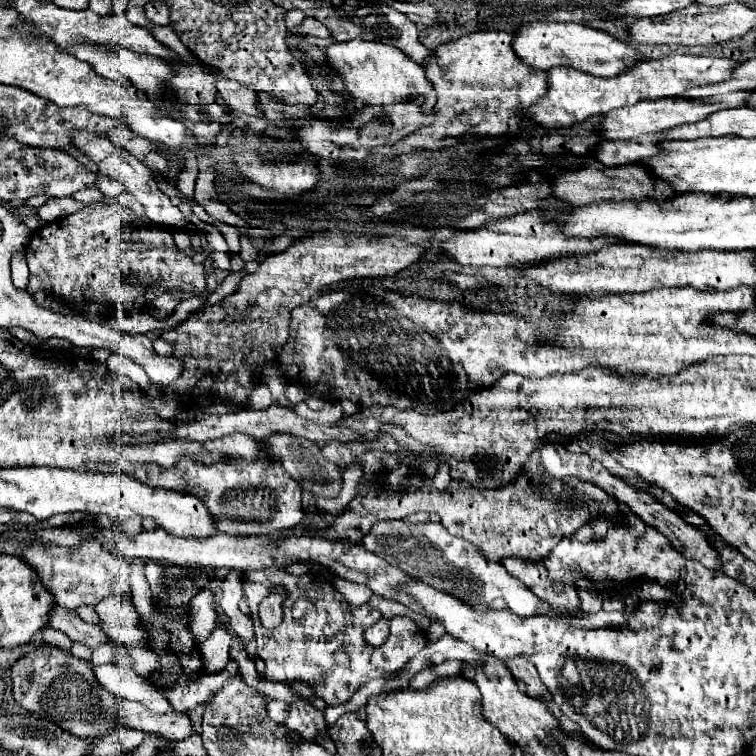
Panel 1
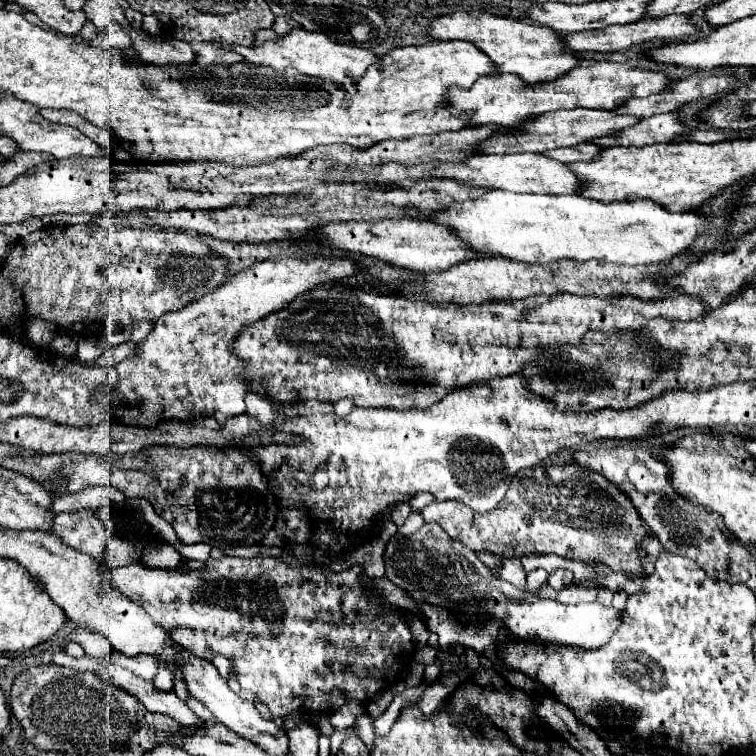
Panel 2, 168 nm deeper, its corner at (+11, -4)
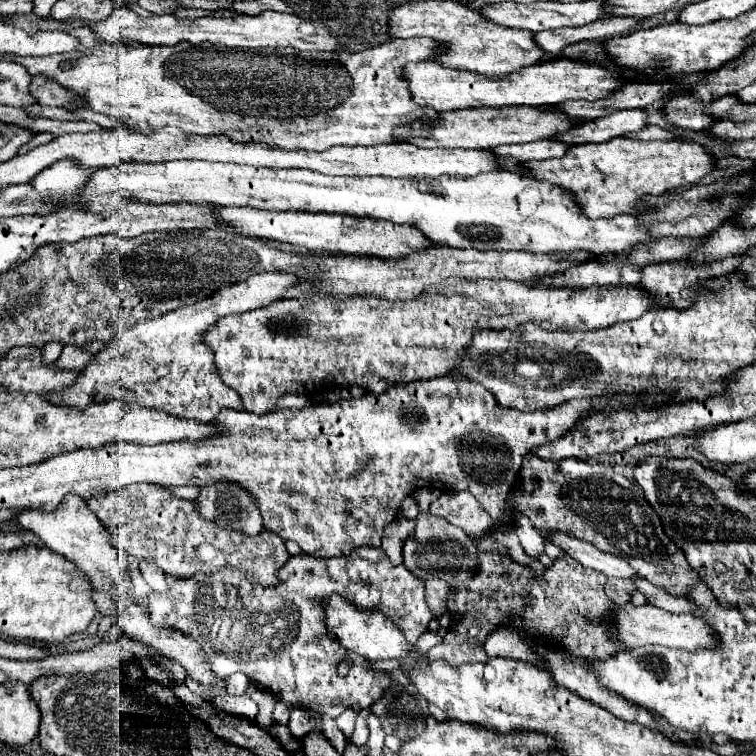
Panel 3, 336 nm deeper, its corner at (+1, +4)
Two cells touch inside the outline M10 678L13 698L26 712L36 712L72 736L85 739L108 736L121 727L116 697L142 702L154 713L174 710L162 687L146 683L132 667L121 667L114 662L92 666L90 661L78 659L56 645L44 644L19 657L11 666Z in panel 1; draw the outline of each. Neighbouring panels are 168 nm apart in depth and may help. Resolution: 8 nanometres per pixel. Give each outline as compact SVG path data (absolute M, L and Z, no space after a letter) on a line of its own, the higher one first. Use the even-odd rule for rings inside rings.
M41 645L17 659L17 662L11 666L10 678L13 685L12 695L18 705L26 712L36 712L37 715L53 721L60 728L72 733L72 736L96 739L100 736L108 736L115 732L117 727L121 727L116 696L99 685L90 661L78 659L70 651L56 645Z
M114 662L92 666L95 678L103 689L116 697L142 702L154 713L173 711L173 705L165 697L162 687L149 684L132 667L121 667Z

